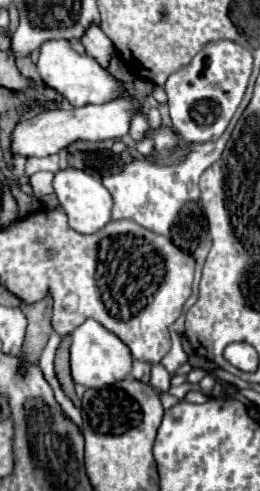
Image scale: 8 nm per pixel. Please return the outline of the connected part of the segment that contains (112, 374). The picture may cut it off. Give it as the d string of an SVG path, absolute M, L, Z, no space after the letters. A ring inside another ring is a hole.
M87 319L81 327L77 327L71 335L73 343L71 343L71 375L73 381L85 387L103 387L103 385L111 385L117 383L125 377L129 377L131 373L131 351L127 349L127 345L115 337L111 331L107 331L103 325L99 325L95 319Z

